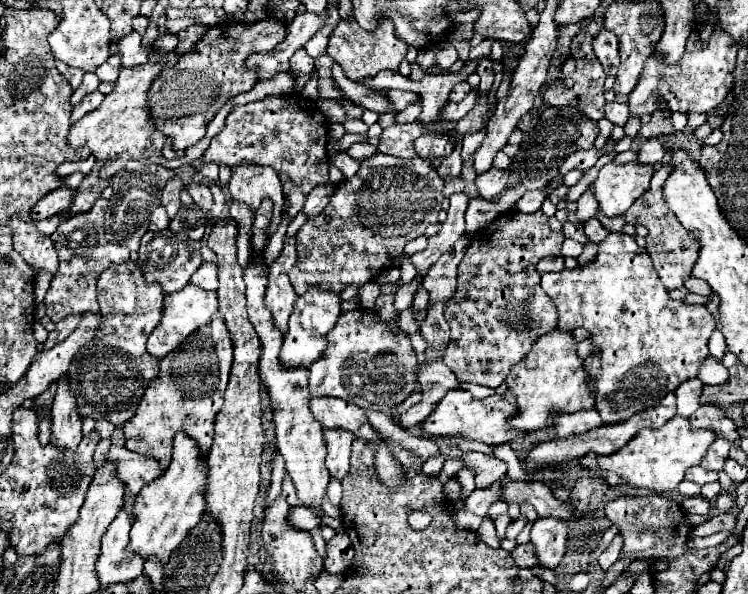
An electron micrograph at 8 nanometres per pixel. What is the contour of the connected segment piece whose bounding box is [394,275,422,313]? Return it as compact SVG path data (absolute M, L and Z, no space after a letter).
M416 275L416 279L408 285L402 285L398 291L396 291L396 299L394 299L394 307L396 311L404 311L404 309L410 309L412 305L412 297L416 295L416 289L418 289L418 283L422 281L422 275Z

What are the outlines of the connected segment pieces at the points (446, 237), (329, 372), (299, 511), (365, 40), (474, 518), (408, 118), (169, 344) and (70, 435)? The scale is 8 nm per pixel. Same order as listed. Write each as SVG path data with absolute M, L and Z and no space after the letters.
M456 193L450 197L450 207L448 207L448 219L442 223L440 231L428 239L428 247L422 253L412 255L412 263L416 265L418 273L426 273L430 265L434 265L444 251L448 251L462 235L464 235L464 211L470 203L468 193Z
M356 309L346 311L338 317L332 331L328 331L328 347L324 349L324 357L316 361L316 365L310 365L310 397L340 397L346 399L362 409L368 411L392 411L396 405L400 405L410 393L416 391L416 353L412 349L410 337L400 329L398 317L390 321L378 319L376 311Z
M294 507L290 511L288 517L290 525L302 529L302 531L312 531L316 527L316 513L312 513L312 509L302 509L302 507Z
M340 19L338 27L334 29L334 33L328 41L328 51L326 53L344 69L344 73L350 81L360 83L364 79L376 77L376 73L384 71L384 69L398 71L400 63L406 57L406 51L408 51L408 45L394 35L394 25L388 19L382 19L374 33L368 33L368 31L360 29L360 25L356 25L354 19L352 21Z
M460 509L458 517L456 517L456 525L464 527L464 529L472 529L472 531L476 531L482 521L484 521L484 517L478 517L478 515L474 515L470 511L464 511L464 509Z
M420 101L412 103L412 105L406 107L402 113L398 113L398 115L396 115L396 123L398 123L398 125L400 125L400 123L414 123L414 121L418 119L418 115L420 115Z
M188 283L184 289L166 295L166 307L162 311L162 321L160 325L152 331L152 335L148 337L148 353L152 353L152 357L166 357L170 351L174 351L192 331L196 331L198 327L210 323L212 315L218 311L218 295L214 291L204 291L192 283Z
M62 375L58 379L58 391L52 403L52 437L50 443L76 449L82 439L82 417L76 413L76 397L70 391L68 377Z

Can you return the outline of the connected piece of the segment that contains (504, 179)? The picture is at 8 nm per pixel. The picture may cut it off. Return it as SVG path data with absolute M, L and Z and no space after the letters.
M488 169L488 173L482 173L476 177L476 187L478 187L478 193L482 199L486 201L494 201L498 199L506 187L508 187L508 177L510 173L504 171L504 169Z

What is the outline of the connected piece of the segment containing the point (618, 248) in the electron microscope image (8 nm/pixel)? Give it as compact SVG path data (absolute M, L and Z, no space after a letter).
M610 233L602 243L600 243L600 251L598 251L598 257L588 263L588 265L578 265L576 269L564 269L560 273L544 273L542 275L542 289L550 295L550 299L556 303L558 310L558 329L560 331L573 331L576 328L590 329L592 331L592 343L596 343L600 347L600 353L598 355L592 355L584 361L584 367L586 371L594 377L594 385L596 385L596 411L600 413L602 421L606 425L614 425L614 423L620 423L620 421L626 421L628 417L640 413L640 411L646 411L650 407L654 407L656 403L660 403L664 399L666 393L678 389L680 383L684 383L686 379L692 379L698 375L704 359L710 355L708 353L708 341L710 341L710 335L712 331L716 329L716 321L712 317L712 313L708 313L708 309L704 305L684 305L682 301L674 301L670 299L666 287L662 285L662 281L658 279L658 273L650 261L650 255L638 247L636 239L632 235L626 235L626 233Z

